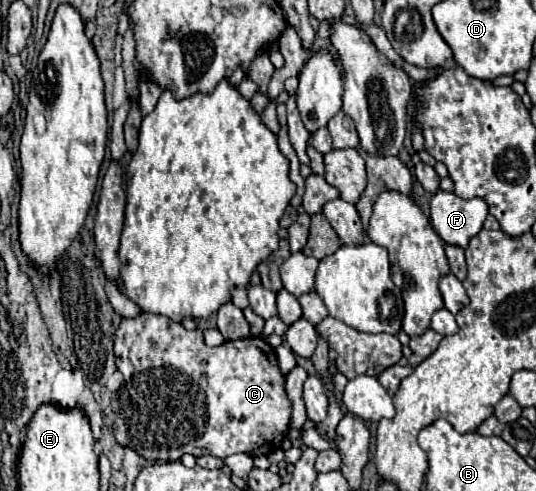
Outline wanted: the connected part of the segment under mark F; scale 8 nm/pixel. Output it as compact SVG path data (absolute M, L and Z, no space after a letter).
M437 191L431 199L431 225L451 245L465 249L469 239L483 229L487 203L481 197L461 199L449 191Z

